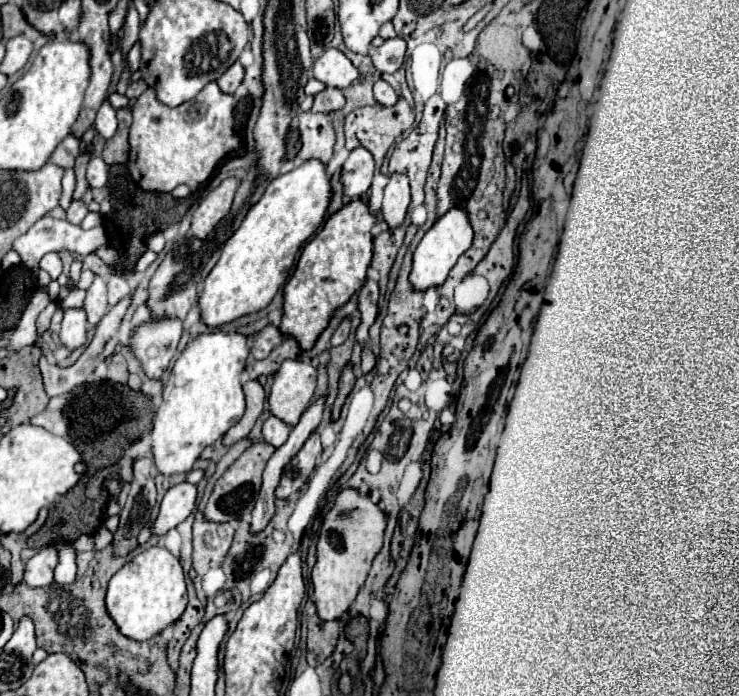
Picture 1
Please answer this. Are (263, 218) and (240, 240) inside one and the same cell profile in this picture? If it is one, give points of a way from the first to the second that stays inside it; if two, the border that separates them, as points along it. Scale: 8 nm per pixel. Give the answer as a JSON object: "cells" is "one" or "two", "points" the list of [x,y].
{"cells":"one","points":[[253,234]]}

